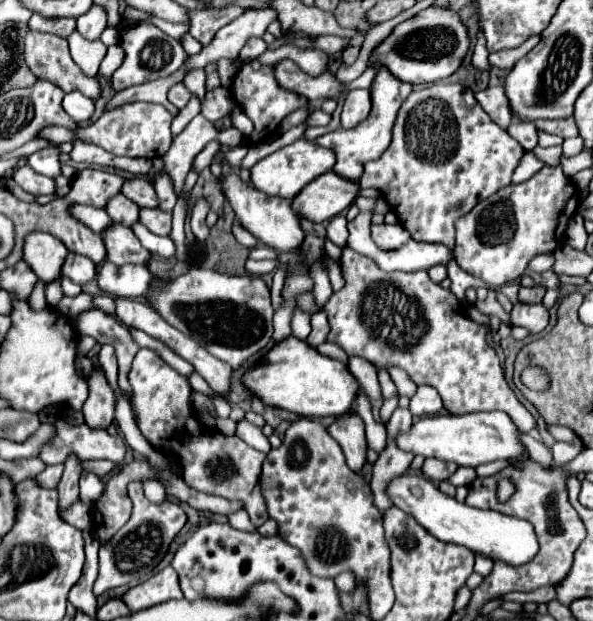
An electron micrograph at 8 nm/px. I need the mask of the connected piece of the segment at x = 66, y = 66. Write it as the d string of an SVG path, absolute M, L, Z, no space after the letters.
M27 31L25 35L25 49L23 49L23 59L25 65L29 67L29 71L39 77L39 79L47 79L51 83L55 83L57 87L61 87L65 93L69 91L81 91L85 97L89 97L91 101L97 101L101 97L101 85L97 77L89 77L85 73L81 73L81 69L75 65L75 61L69 55L69 45L63 37L51 35L51 33L41 33L41 31Z

